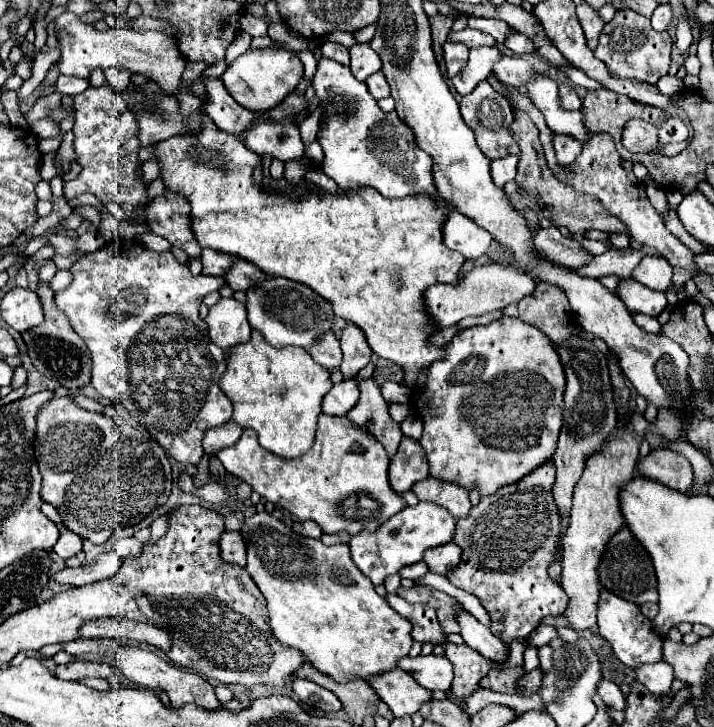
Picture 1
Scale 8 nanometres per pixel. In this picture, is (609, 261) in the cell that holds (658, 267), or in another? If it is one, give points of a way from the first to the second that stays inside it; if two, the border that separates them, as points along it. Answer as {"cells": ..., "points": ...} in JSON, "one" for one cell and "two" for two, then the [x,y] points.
{"cells":"two","points":[[632,277],[632,272],[634,271],[634,268],[636,268],[636,266],[638,266],[638,264],[640,264],[640,262],[646,256],[663,257]]}

